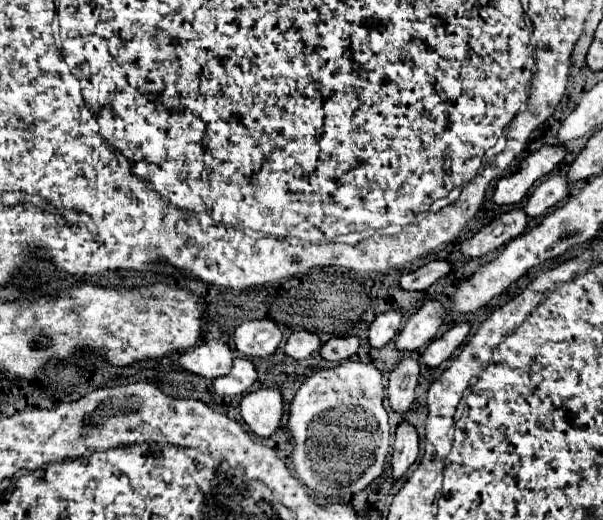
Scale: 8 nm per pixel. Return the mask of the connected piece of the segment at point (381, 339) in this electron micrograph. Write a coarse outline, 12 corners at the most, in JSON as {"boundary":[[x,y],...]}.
{"boundary":[[401,308],[379,314],[369,326],[369,344],[385,346],[401,328]]}

